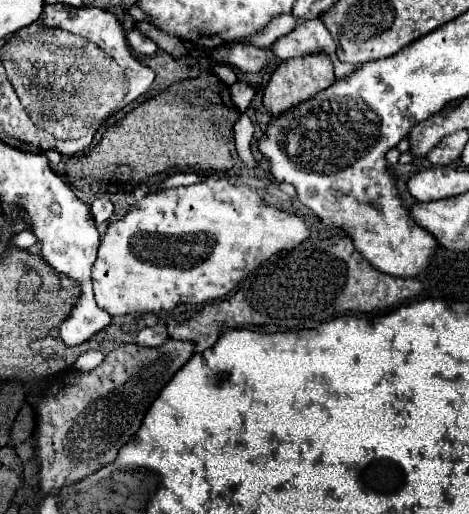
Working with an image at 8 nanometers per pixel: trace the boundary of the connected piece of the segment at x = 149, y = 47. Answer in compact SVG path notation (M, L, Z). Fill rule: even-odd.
M132 30L128 34L128 44L130 44L130 48L132 48L132 52L136 56L150 56L150 54L154 54L158 50L158 46L150 38L140 34L138 30Z

